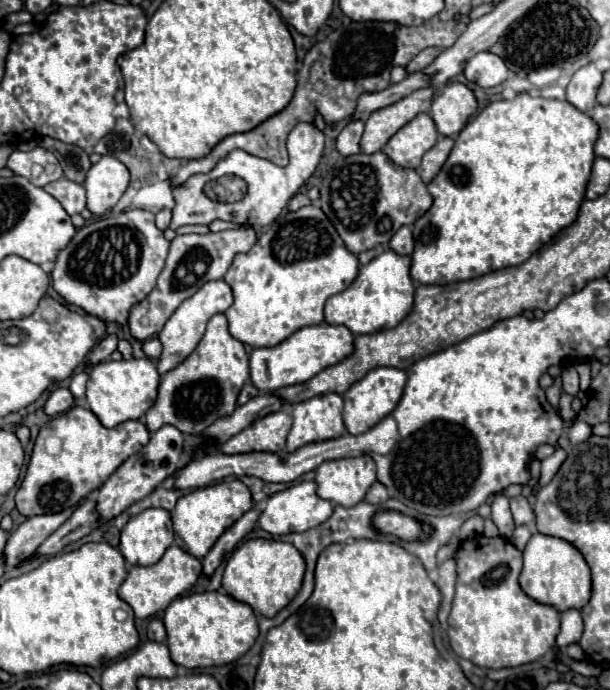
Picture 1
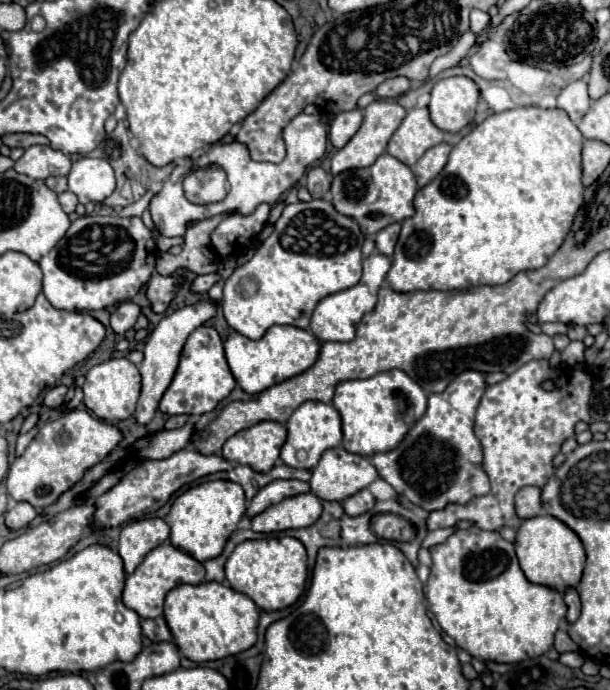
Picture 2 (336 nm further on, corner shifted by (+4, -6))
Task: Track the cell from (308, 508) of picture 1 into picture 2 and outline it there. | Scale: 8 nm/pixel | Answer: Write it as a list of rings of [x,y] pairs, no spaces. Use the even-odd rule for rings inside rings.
[[[302,493],[288,497],[260,515],[252,517],[252,531],[276,533],[286,529],[300,529],[316,523],[322,511],[322,501],[312,493]]]

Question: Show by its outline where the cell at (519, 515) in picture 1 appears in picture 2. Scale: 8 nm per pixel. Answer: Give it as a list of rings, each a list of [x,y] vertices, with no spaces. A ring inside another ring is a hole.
[[[522,487],[516,493],[516,513],[520,519],[536,517],[542,513],[542,491],[538,487]]]

